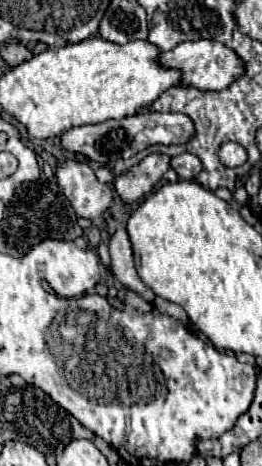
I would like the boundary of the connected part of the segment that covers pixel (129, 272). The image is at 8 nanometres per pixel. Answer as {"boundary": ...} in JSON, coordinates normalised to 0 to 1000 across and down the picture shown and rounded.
{"boundary":[[[450,491],[427,513],[420,513],[420,552],[427,552],[427,586],[435,594],[496,624],[527,629],[550,646],[588,646],[588,624],[573,616],[557,616],[519,582],[519,564],[511,564],[511,539],[504,539],[504,521],[496,509],[473,491]]]}

